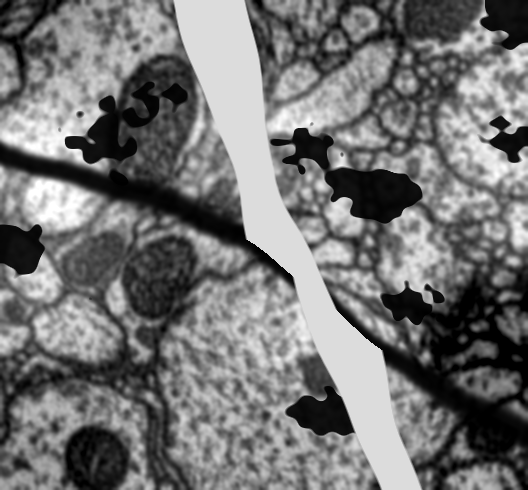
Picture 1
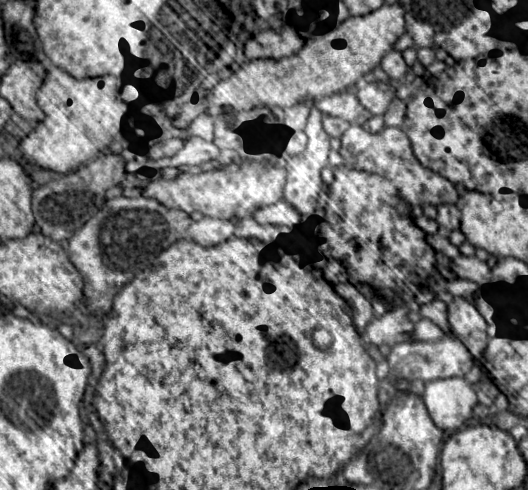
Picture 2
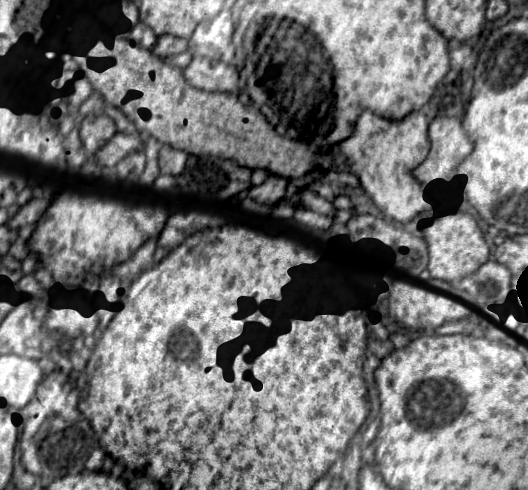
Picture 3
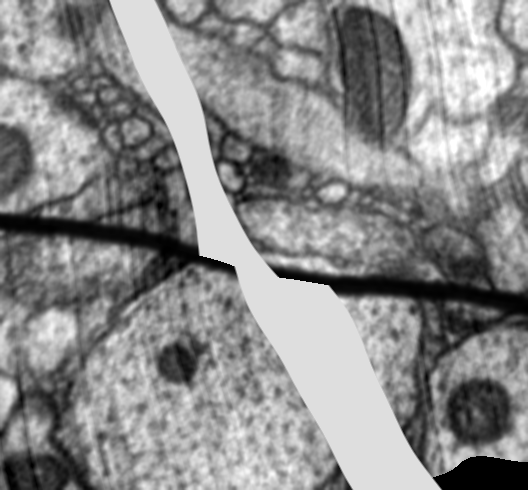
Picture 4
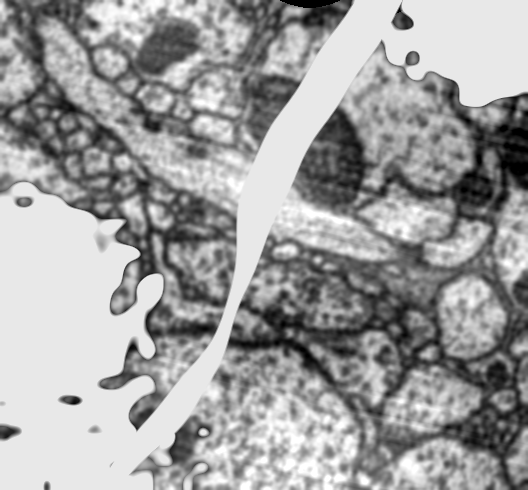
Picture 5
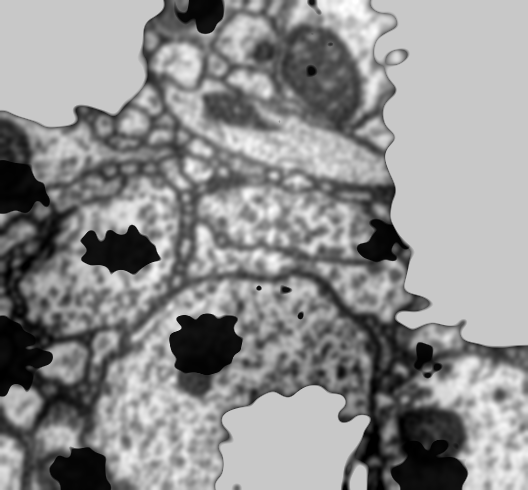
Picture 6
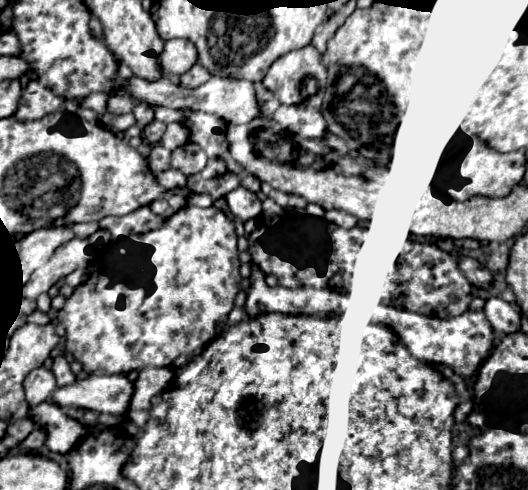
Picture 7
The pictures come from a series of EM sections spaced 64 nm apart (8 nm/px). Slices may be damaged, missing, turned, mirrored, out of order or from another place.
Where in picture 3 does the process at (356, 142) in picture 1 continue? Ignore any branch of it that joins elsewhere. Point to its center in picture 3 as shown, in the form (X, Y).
(120, 146)

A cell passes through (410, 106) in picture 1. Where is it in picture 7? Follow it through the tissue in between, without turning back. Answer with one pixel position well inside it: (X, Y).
(188, 159)

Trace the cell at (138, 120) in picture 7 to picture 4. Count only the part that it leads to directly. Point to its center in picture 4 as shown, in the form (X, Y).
(106, 96)

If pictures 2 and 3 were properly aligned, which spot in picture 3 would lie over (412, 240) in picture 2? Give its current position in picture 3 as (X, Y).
(71, 205)

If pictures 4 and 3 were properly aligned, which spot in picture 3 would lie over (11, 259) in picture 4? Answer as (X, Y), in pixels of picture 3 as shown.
(10, 247)

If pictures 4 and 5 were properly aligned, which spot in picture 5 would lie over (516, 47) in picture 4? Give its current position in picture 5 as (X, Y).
(475, 126)

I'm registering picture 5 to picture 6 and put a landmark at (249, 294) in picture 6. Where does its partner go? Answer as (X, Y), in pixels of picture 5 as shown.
(230, 360)

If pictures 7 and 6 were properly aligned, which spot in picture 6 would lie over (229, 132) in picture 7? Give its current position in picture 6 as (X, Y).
(180, 98)

